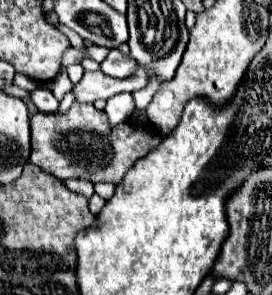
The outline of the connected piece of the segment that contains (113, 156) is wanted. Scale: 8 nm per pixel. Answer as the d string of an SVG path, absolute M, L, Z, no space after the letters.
M74 102L68 112L44 114L36 112L30 116L32 130L32 154L30 162L40 166L44 172L68 180L82 178L90 182L112 182L120 184L122 176L132 168L132 164L148 154L162 142L162 136L152 130L152 126L136 126L126 120L118 126L108 124L108 116L96 110L92 104Z

